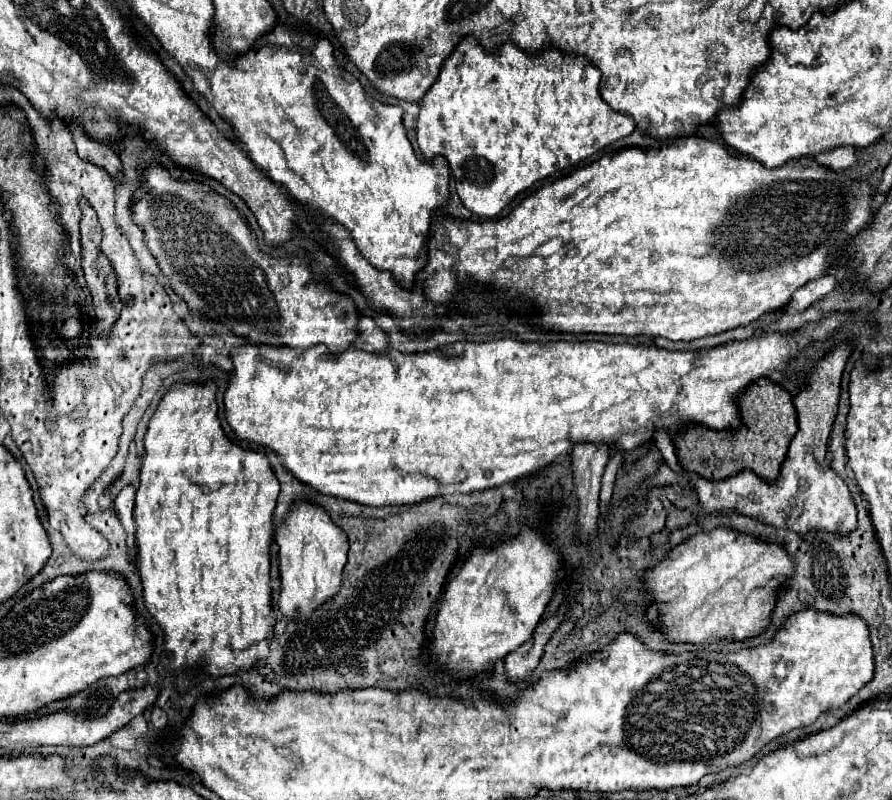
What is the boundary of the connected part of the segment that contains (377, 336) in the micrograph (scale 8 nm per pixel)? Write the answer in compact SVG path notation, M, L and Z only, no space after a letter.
M363 316L359 322L361 336L357 340L355 348L363 348L367 352L383 352L389 348L387 344L387 332L381 330L371 316Z

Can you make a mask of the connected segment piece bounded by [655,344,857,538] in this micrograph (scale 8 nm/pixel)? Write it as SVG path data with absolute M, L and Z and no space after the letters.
M841 344L833 348L823 362L815 366L811 372L811 384L807 390L801 390L799 396L793 400L797 408L797 422L799 432L791 440L787 458L781 466L781 474L775 484L767 484L759 476L751 474L749 470L743 470L741 474L735 474L733 478L725 478L719 482L703 480L697 474L687 474L675 452L675 442L667 432L655 434L655 446L661 450L665 464L675 470L677 474L689 476L693 490L697 492L699 504L705 510L705 514L713 512L727 512L735 510L747 518L753 518L757 522L763 522L773 528L785 528L801 538L805 538L809 532L831 532L839 536L847 536L857 530L857 510L855 502L847 490L847 484L831 470L827 460L827 444L831 436L831 428L837 416L837 402L839 402L839 384L841 374L845 368L845 362L851 354L849 344Z

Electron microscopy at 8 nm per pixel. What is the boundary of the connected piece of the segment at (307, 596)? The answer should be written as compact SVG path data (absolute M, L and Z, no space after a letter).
M295 502L283 526L275 530L275 542L279 544L279 572L281 572L281 596L279 610L289 620L307 620L317 606L325 604L341 588L343 568L347 564L347 536L339 526L331 522L325 510L309 504Z

